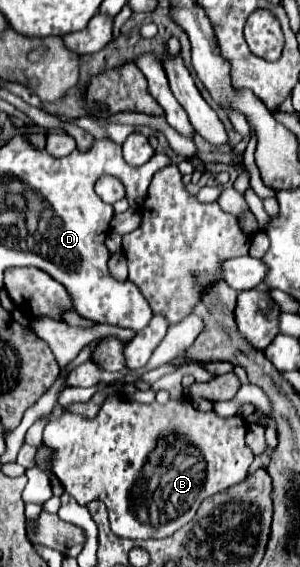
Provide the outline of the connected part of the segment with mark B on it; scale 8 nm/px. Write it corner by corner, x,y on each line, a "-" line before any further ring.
119,396
109,398
101,412
97,414
97,418
85,418
81,414
73,414
73,412
63,412
59,418
53,418
47,422
45,430
43,430
43,444
51,450
49,456
49,468
51,472
61,480
63,488
67,494
71,494
81,506
93,502
93,500
101,500
105,502
107,510
109,510
109,520
111,520
111,530
121,536
121,538
131,538
131,540
149,540
149,538
167,538
171,534
175,534
181,526
185,526
189,520
193,520
197,508
201,506
201,502
217,492
223,492
239,482
243,482
247,478
247,470
253,462
253,452
247,448
245,444
245,420
241,416
231,416
231,418
219,418
215,412
199,412
195,410
191,404
179,404
175,400
169,400
165,406
161,406
159,402
153,404
139,404
139,402
127,402

